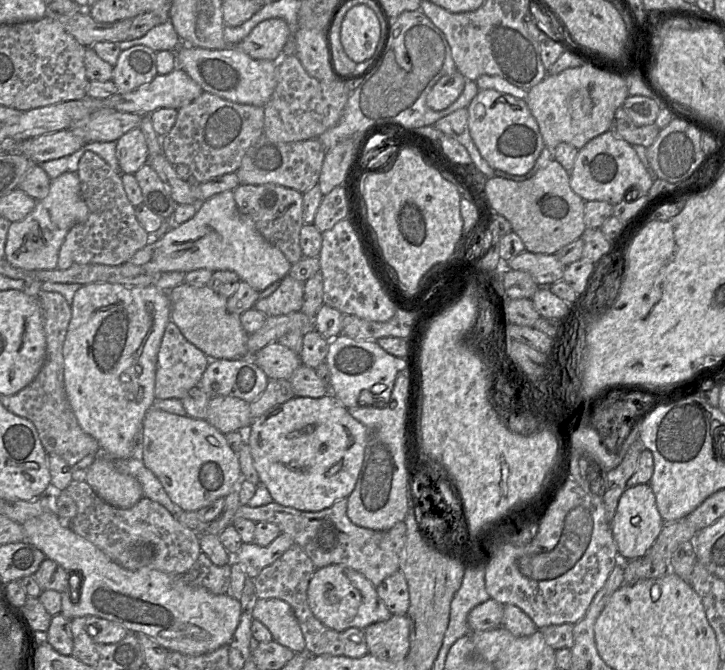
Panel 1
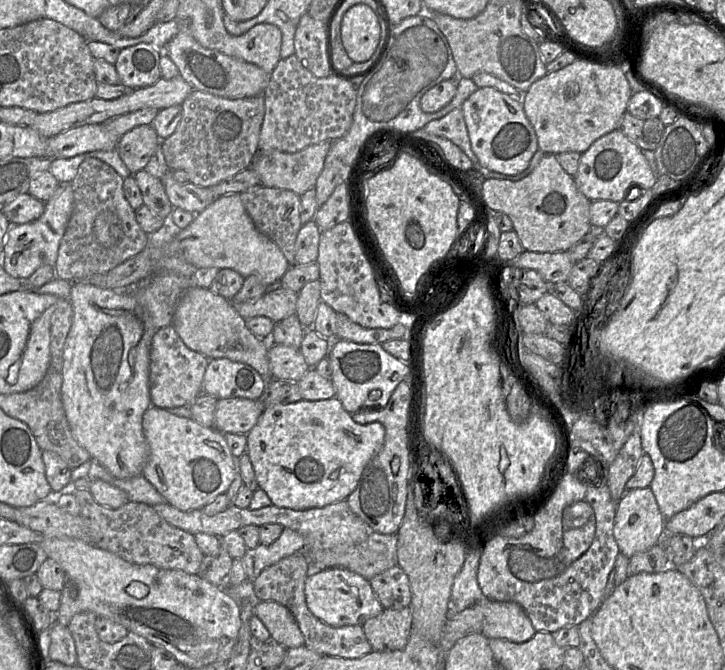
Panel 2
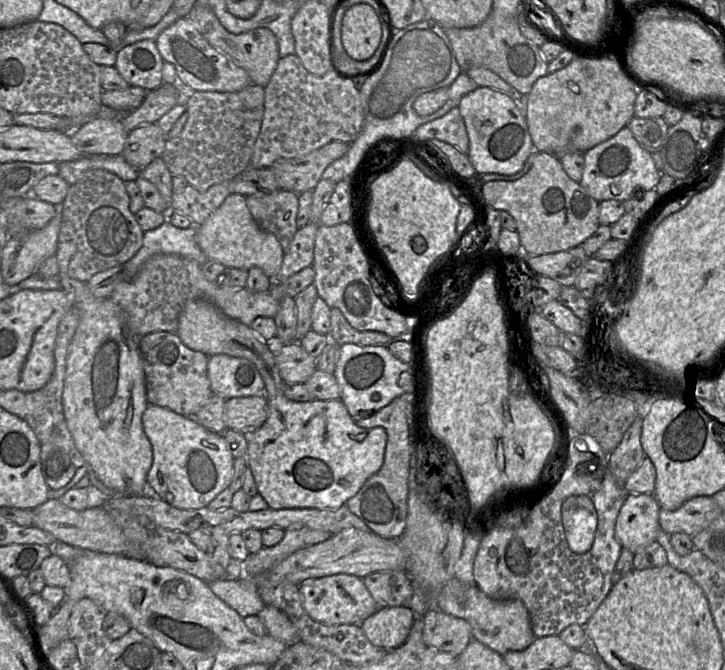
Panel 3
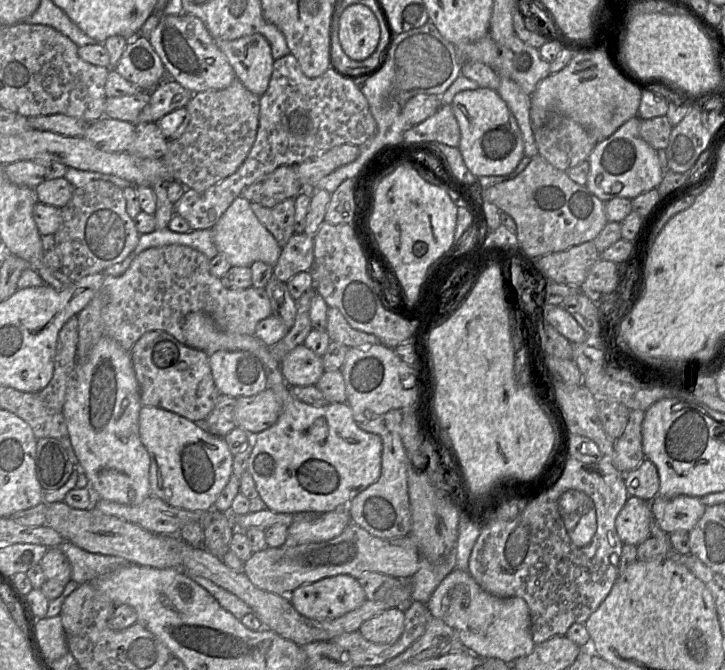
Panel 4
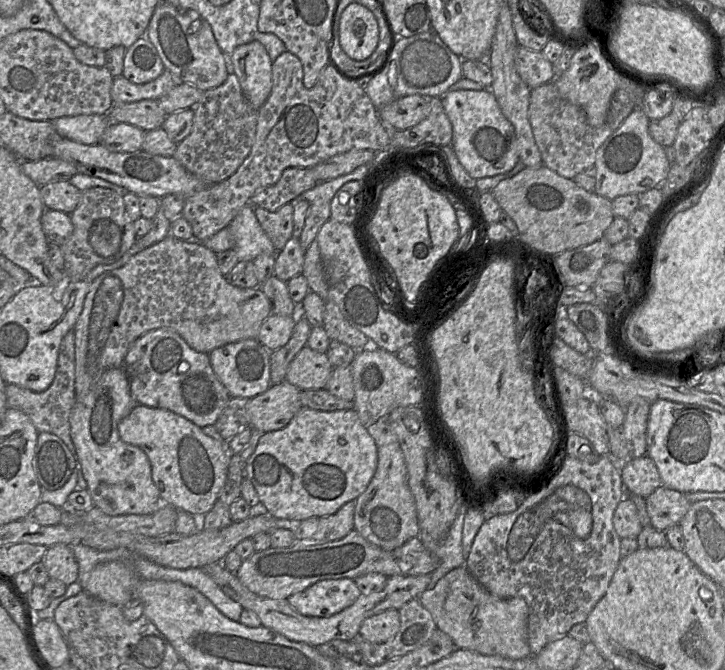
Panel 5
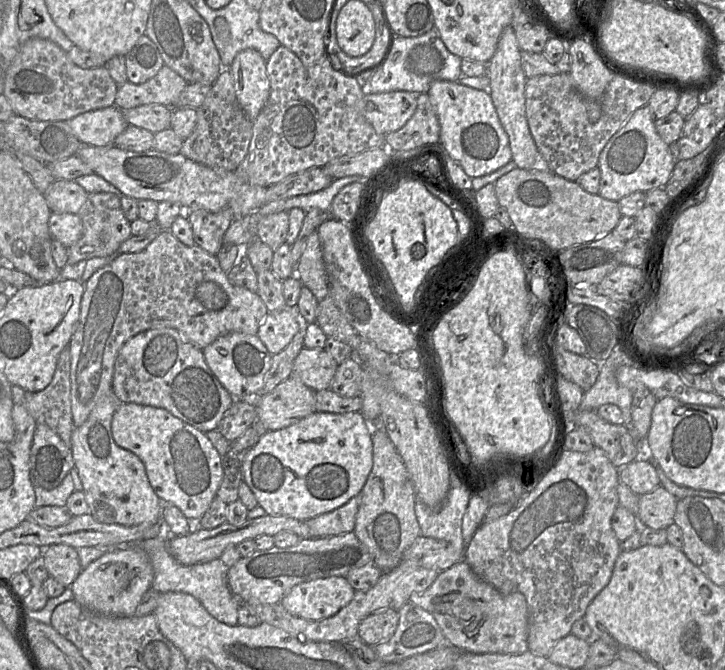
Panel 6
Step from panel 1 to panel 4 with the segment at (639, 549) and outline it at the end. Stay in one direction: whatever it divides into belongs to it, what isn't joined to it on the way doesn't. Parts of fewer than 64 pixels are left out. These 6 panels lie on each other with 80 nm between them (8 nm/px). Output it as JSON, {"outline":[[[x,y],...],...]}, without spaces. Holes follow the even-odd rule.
{"outline":[[[629,496],[616,517],[615,527],[623,544],[638,546],[650,536],[650,502]]]}

